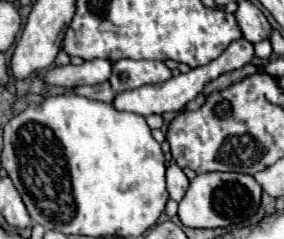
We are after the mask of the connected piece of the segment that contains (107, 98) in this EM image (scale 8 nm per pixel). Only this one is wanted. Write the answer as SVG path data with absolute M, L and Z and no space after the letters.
M103 82L97 86L75 86L71 94L79 94L79 96L85 96L89 100L99 100L99 102L111 102L115 98L115 92L111 90L109 82Z

